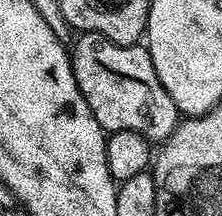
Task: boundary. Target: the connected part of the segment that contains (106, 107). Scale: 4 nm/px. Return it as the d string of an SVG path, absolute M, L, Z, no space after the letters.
M82 32L71 44L75 82L95 114L95 122L106 134L119 130L135 130L150 142L163 142L177 129L179 113L171 94L159 82L148 47L132 44L119 46L97 32Z

